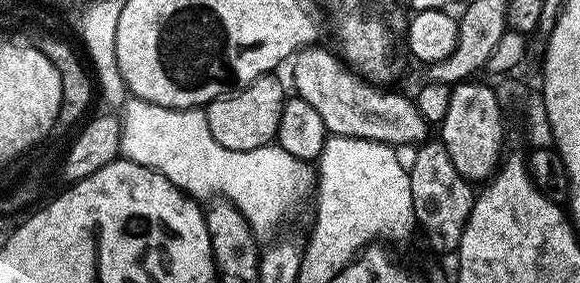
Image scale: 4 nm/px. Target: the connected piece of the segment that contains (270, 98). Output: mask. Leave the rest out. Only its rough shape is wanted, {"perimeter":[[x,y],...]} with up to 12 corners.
{"perimeter":[[277,75],[216,97],[215,143],[251,151],[276,138],[287,92]]}

